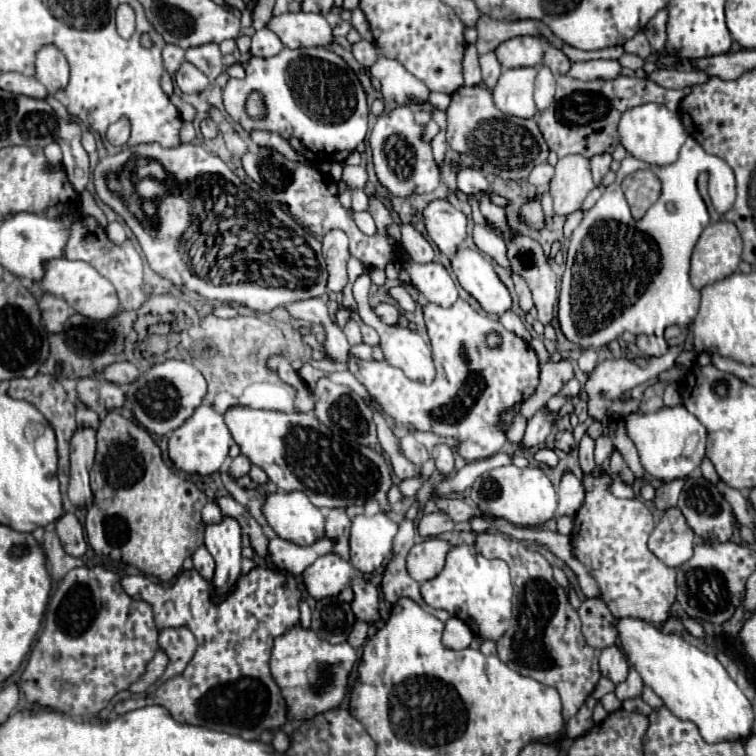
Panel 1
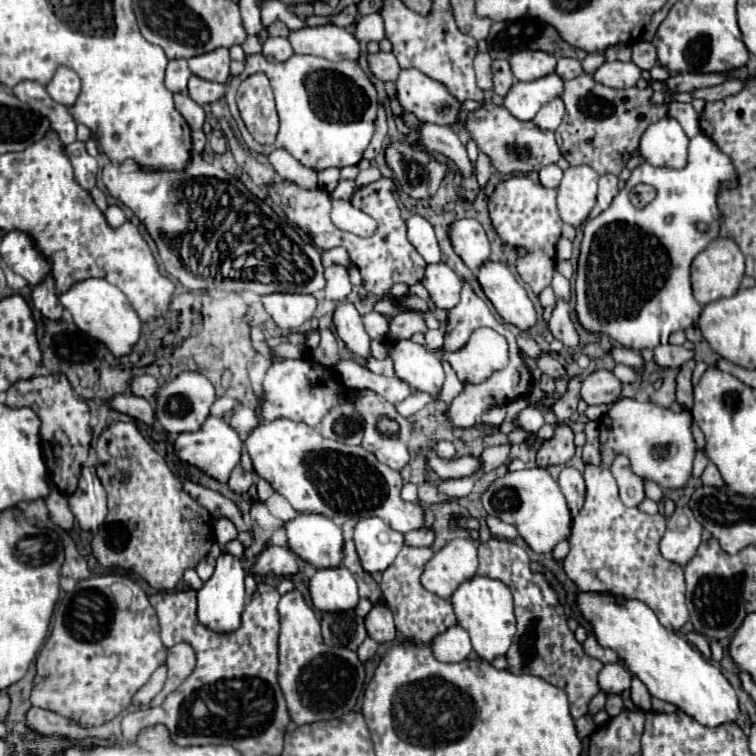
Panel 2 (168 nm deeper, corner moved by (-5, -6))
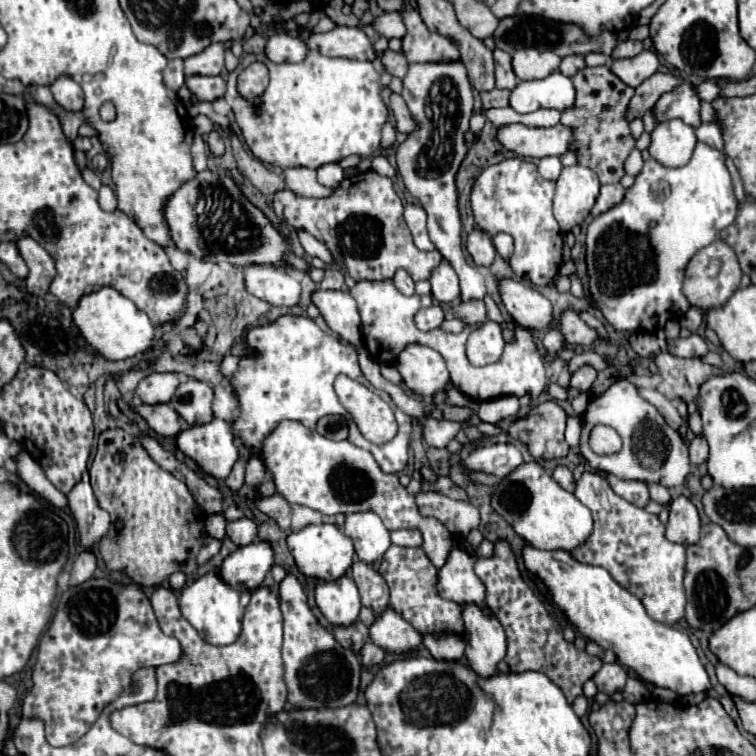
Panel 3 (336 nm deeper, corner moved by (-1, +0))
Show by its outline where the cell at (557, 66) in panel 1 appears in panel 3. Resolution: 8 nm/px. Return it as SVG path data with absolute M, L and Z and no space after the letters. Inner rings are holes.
M570 55L562 59L560 63L560 71L564 73L565 76L574 77L578 71L582 71L586 67L584 56L581 55Z

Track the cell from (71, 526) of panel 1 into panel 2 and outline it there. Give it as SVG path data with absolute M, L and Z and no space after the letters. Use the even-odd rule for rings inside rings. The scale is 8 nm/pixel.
M52 487L52 495L46 499L46 507L50 511L50 519L54 525L58 525L64 531L72 531L74 525L74 515L68 509L68 497L60 495L56 487Z

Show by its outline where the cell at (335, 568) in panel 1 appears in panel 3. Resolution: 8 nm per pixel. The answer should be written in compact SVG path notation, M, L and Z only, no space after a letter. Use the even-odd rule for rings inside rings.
M344 575L338 581L320 581L316 587L316 605L330 625L352 625L358 621L360 595L352 575Z

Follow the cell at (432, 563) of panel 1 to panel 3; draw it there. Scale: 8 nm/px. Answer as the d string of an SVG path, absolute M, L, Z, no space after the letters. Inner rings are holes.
M466 539L464 549L454 549L452 557L448 557L444 569L438 573L438 591L444 599L460 603L460 605L480 605L484 603L486 589L484 583L474 573L476 555Z

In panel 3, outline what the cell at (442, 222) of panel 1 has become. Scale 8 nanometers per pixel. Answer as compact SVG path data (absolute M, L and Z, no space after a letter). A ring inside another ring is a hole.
M480 229L472 231L472 233L468 235L466 247L468 247L468 253L472 255L472 259L474 259L474 263L476 263L478 267L480 267L480 265L490 267L490 265L494 263L496 247L494 247L492 237L490 237L488 233L484 233L484 231L480 231Z

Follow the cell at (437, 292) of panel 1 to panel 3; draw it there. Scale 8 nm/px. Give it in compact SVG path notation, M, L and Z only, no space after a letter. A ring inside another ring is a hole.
M442 261L440 267L434 269L430 283L432 283L432 297L442 305L450 305L460 297L458 275L452 269L452 265L448 265L448 261Z

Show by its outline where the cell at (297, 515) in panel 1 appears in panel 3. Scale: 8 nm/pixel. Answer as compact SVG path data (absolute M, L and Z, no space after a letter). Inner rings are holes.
M328 523L308 525L306 529L302 529L298 533L290 533L288 547L296 559L300 573L304 573L306 577L314 577L318 581L340 579L342 575L346 575L350 571L352 563L356 561L356 551L354 551L352 539L346 537L344 533L340 533L340 529L336 525L328 525Z

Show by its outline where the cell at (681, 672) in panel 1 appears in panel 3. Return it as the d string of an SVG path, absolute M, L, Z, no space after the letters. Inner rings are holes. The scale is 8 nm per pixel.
M522 547L522 559L526 563L526 569L542 579L542 583L548 587L548 591L552 595L552 601L564 611L564 615L570 619L570 623L574 623L586 639L598 643L602 649L614 651L620 665L636 671L646 681L652 681L656 687L664 687L664 689L674 691L676 695L706 693L710 689L708 673L706 673L704 665L700 663L698 653L696 653L694 645L690 643L688 635L670 627L670 625L664 625L664 623L650 619L642 601L638 597L634 597L632 593L628 593L622 585L618 585L606 569L594 567L594 565L582 567L582 563L576 561L568 551L560 551L560 549L558 551L542 551L542 549L528 547L524 553L524 547Z

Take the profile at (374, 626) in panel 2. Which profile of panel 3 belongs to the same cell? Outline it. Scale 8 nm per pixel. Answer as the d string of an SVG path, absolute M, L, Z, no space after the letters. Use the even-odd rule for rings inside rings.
M392 609L376 615L374 625L370 627L370 637L392 655L408 653L422 645L422 635Z

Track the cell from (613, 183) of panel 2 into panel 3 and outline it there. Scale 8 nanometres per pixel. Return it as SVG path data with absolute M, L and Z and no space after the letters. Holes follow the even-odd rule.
M616 183L616 185L602 185L600 195L596 199L596 205L593 205L590 214L593 217L598 217L598 215L606 213L608 209L612 209L614 205L618 205L624 199L624 193L626 193L626 189L620 183Z

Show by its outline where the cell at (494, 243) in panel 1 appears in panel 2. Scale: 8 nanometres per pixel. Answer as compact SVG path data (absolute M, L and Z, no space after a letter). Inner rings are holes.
M516 175L502 181L490 197L490 217L498 235L512 245L524 247L528 253L516 259L516 271L534 295L540 295L550 285L554 273L554 247L560 237L562 219L556 209L556 189L546 189L526 175Z

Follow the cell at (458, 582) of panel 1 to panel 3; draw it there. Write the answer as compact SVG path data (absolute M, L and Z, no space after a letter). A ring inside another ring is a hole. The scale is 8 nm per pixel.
M464 605L466 659L480 677L492 677L506 655L506 635L496 617L488 617L482 605Z

